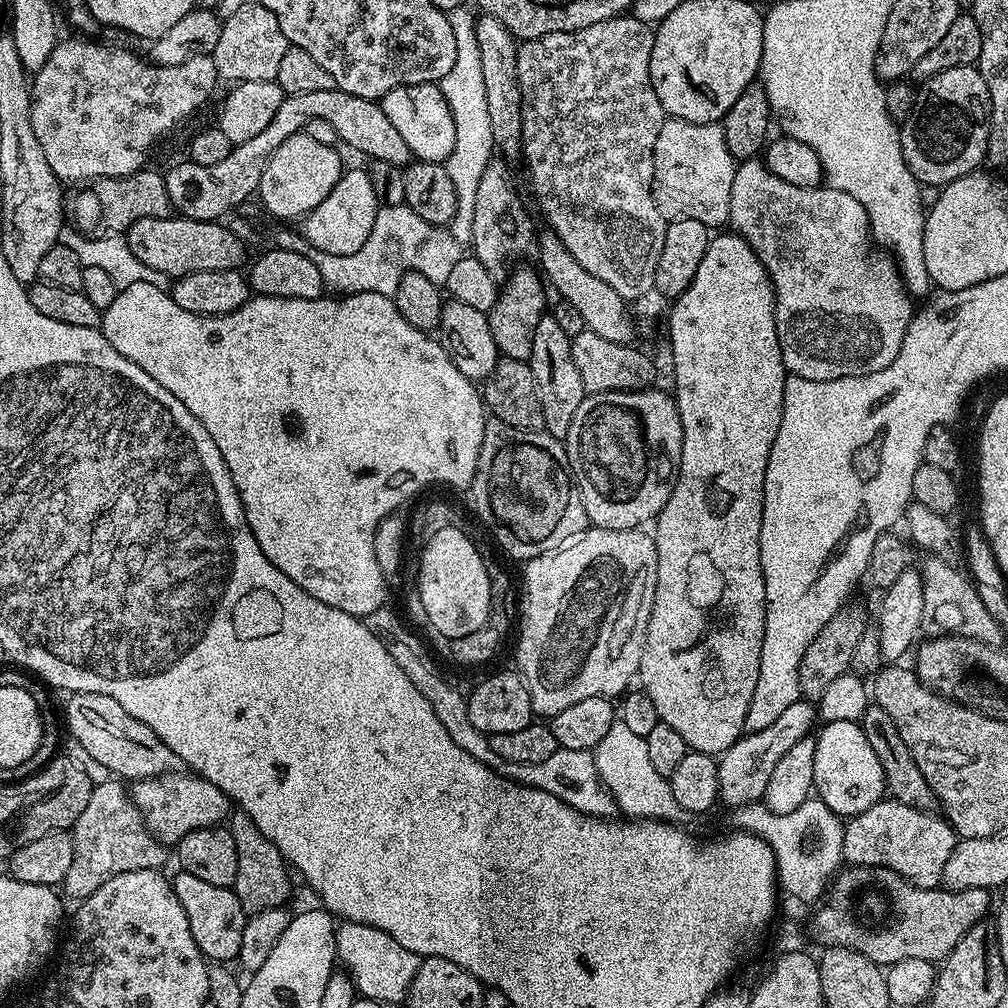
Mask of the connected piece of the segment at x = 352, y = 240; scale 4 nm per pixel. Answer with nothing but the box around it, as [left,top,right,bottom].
[302,167,378,254]

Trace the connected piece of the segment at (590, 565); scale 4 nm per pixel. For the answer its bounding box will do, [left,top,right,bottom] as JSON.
[516,526,658,718]

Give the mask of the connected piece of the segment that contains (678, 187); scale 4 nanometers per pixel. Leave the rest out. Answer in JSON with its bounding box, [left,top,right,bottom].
[652,119,738,230]

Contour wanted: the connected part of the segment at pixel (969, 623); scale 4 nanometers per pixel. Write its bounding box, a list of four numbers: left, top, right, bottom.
[919,555,1002,645]

